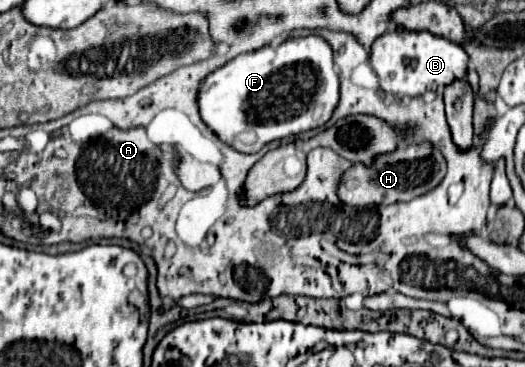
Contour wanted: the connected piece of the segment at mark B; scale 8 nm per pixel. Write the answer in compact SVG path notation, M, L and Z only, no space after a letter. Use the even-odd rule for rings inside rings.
M403 28L381 34L369 50L369 66L377 74L381 92L387 98L415 98L427 90L449 86L453 80L463 80L467 76L467 62L469 56L461 44L431 32L407 32Z

